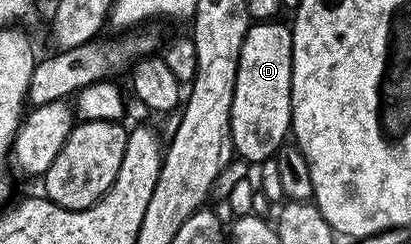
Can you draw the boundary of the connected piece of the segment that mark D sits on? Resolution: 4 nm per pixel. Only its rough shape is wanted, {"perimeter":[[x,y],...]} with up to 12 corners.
{"perimeter":[[261,20],[235,76],[236,157],[260,164],[290,137],[293,32]]}

